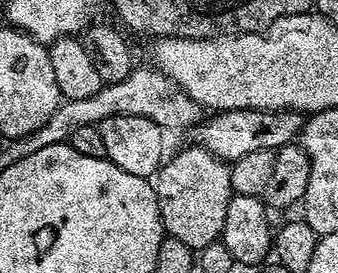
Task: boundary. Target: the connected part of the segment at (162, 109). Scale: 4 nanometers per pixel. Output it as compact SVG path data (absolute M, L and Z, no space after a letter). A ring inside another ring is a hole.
M136 66L135 70L124 79L119 79L116 83L103 83L89 97L80 98L83 101L83 107L91 103L91 115L99 115L102 120L114 115L132 115L145 117L164 129L194 128L201 119L199 103L190 99L171 79L165 78L157 69L147 67Z

